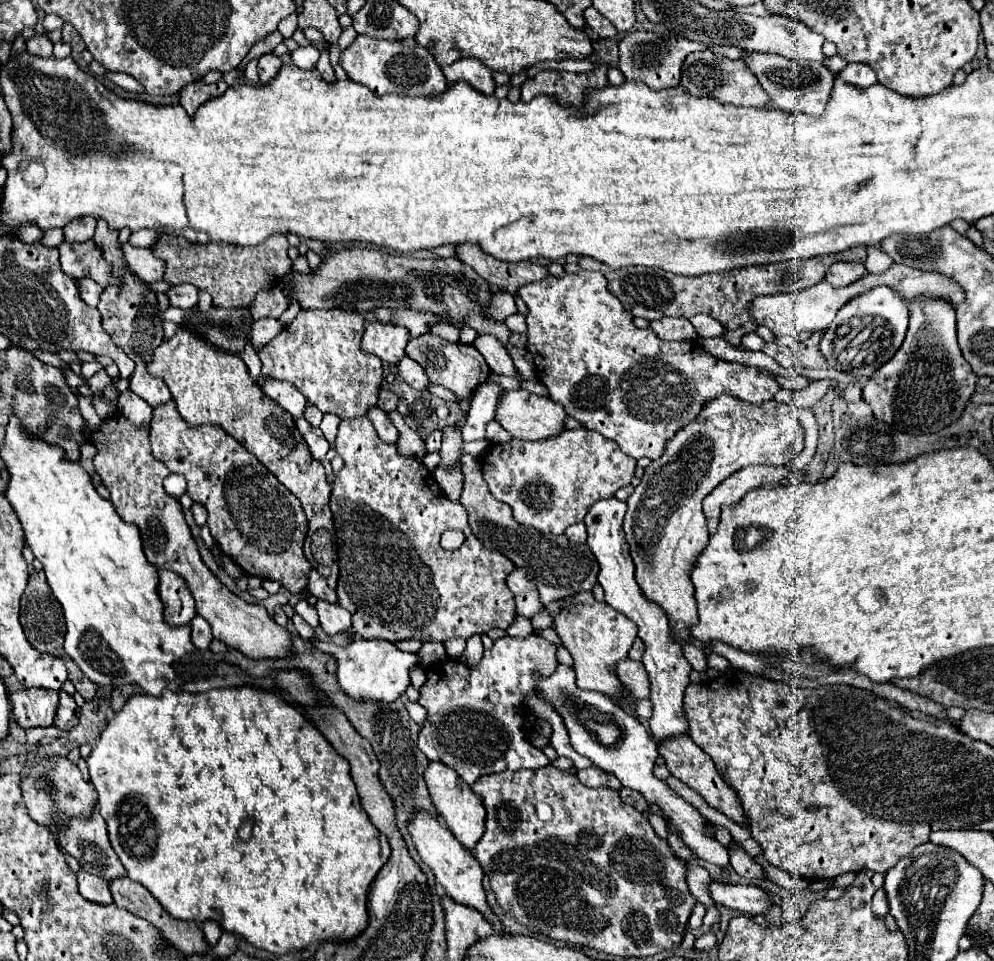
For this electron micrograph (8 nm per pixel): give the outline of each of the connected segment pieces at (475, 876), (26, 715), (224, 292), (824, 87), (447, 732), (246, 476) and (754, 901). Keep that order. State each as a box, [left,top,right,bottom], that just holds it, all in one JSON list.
[[409,811,509,935],[9,689,59,727],[151,233,291,309],[745,53,833,117],[417,635,557,785],[151,403,313,595],[709,879,771,915]]

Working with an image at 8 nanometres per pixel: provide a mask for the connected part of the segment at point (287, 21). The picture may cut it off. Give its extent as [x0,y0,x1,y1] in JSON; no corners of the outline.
[279,11,297,39]

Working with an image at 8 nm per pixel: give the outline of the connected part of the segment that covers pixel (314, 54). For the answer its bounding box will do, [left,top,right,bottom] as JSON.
[291,47,319,69]

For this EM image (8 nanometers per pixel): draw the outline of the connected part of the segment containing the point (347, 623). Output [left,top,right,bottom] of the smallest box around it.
[317,601,351,635]

